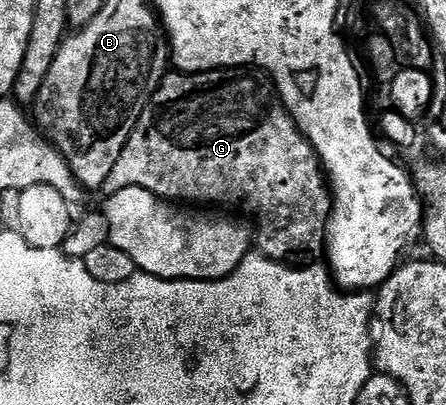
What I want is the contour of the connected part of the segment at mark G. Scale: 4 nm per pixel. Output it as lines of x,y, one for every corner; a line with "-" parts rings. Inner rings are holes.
219,68
217,70
204,70
200,74
167,73
153,96
150,97
150,103
144,108
132,136
128,136
128,140
120,152
120,160
116,160
112,172
108,172
108,180
104,180
101,193
109,196
122,191
123,188
144,188
158,198
165,198
175,204
210,204
206,202
215,202
218,205
215,207
218,208
239,206
240,209
254,214
255,220
258,221
258,230
256,226
257,253
263,254
274,262
314,264
326,252
326,235
330,229
330,216
334,212
334,200
328,179
322,169
322,161
318,159
318,153
312,148
310,141
302,135
300,128
294,123
293,116
288,113
286,106
278,97
273,81
261,73
251,72
246,68

